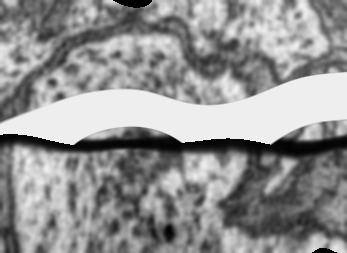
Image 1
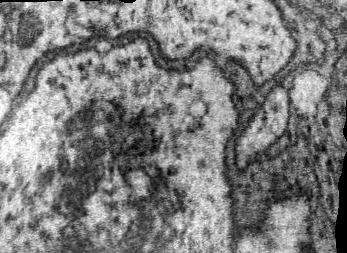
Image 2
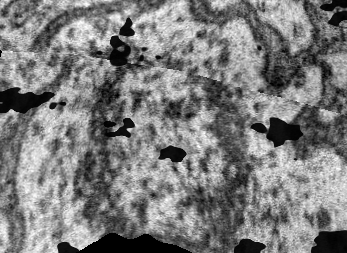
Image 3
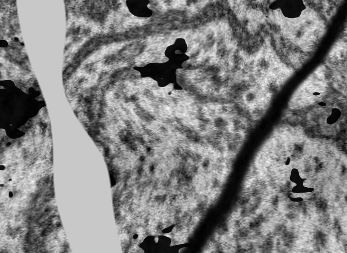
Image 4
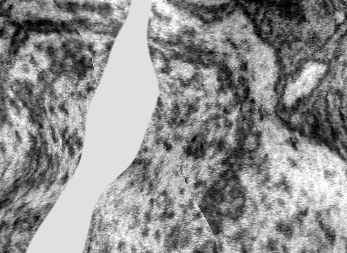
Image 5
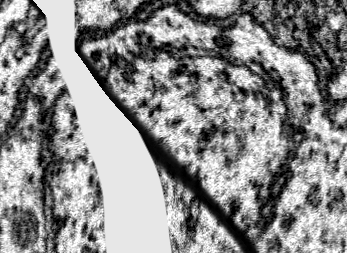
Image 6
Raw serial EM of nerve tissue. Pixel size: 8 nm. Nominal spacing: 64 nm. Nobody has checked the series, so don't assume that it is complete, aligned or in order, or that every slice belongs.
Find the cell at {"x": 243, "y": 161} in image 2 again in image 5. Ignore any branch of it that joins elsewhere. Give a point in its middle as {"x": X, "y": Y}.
{"x": 301, "y": 84}

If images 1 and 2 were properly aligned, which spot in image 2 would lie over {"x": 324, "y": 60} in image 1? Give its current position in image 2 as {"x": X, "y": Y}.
{"x": 293, "y": 68}

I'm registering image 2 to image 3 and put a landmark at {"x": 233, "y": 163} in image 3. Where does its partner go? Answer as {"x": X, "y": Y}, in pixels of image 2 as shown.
{"x": 176, "y": 196}

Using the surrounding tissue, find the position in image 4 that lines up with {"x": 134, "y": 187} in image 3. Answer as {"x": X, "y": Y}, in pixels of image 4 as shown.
{"x": 139, "y": 217}

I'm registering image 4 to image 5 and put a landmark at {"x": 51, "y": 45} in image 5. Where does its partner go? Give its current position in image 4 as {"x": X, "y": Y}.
{"x": 113, "y": 51}

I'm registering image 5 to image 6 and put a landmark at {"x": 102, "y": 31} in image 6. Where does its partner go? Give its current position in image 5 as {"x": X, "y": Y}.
{"x": 58, "y": 22}

